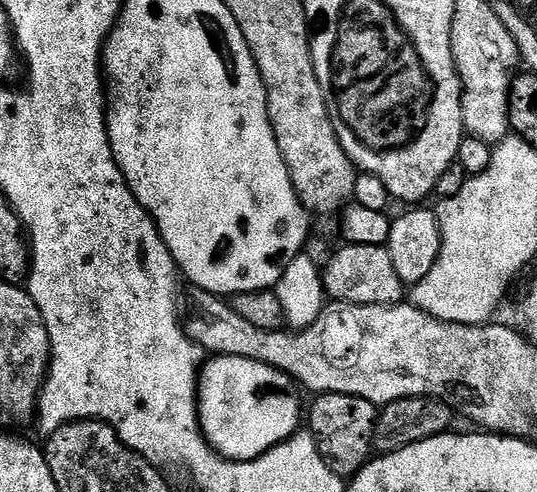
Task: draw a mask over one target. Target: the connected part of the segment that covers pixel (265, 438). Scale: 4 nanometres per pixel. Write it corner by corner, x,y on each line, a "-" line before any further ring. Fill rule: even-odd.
214,355
203,362
198,377
198,420
202,422
202,433
211,447
225,459
236,463
259,459
299,430
298,422
304,419
304,403
302,407
298,394
300,391
294,380
272,365
248,361
248,357

